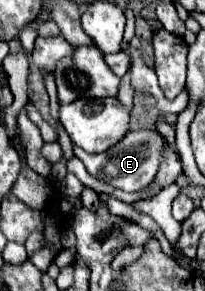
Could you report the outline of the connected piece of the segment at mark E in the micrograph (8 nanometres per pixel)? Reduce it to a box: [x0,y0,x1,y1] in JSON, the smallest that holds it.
[74,129,166,191]

